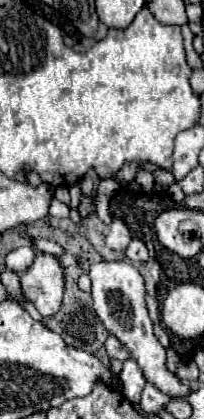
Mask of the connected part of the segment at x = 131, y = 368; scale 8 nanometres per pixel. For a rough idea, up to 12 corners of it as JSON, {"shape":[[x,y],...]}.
{"shape":[[124,361],[123,396],[139,403],[146,382],[136,361]]}

